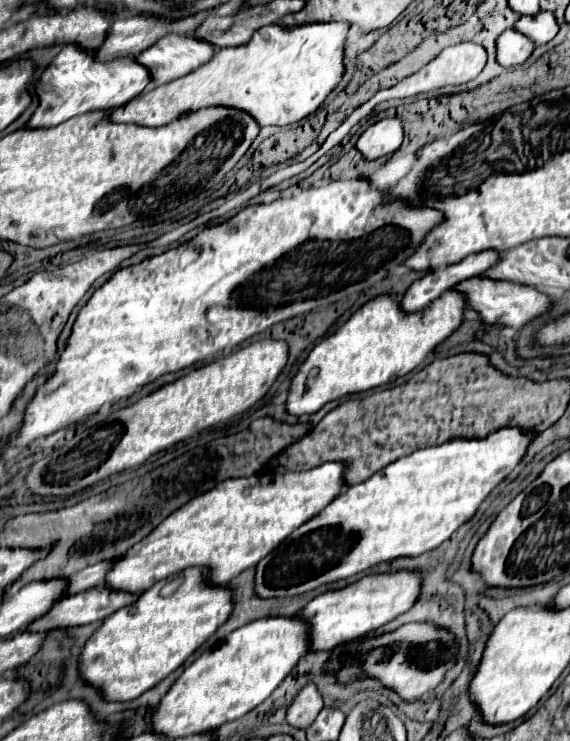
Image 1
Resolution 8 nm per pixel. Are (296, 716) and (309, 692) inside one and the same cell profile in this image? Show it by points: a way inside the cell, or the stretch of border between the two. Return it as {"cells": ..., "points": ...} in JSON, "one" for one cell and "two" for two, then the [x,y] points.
{"cells":"one","points":[[295,715]]}

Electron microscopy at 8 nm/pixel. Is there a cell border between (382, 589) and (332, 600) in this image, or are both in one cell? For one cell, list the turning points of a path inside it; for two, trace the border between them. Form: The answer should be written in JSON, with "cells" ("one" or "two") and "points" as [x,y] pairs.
{"cells":"one","points":[[382,592]]}

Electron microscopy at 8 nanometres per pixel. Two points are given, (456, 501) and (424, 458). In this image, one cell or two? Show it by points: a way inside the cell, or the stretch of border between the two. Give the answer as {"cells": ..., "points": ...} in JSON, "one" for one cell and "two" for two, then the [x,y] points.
{"cells":"one","points":[[445,509]]}

